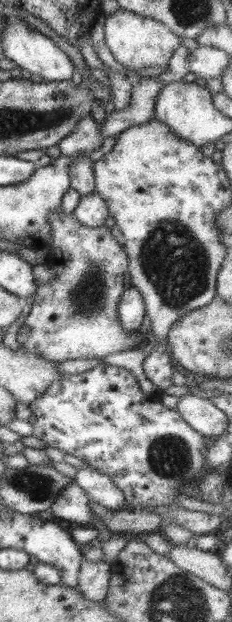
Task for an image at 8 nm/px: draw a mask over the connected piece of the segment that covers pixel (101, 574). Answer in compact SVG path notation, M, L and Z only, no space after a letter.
M83 557L76 588L87 600L101 601L106 598L111 567L104 560L90 561Z

